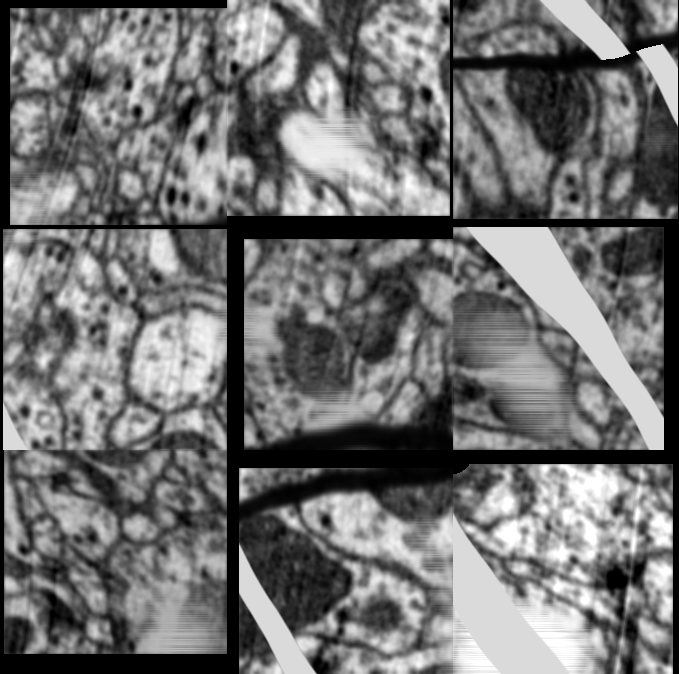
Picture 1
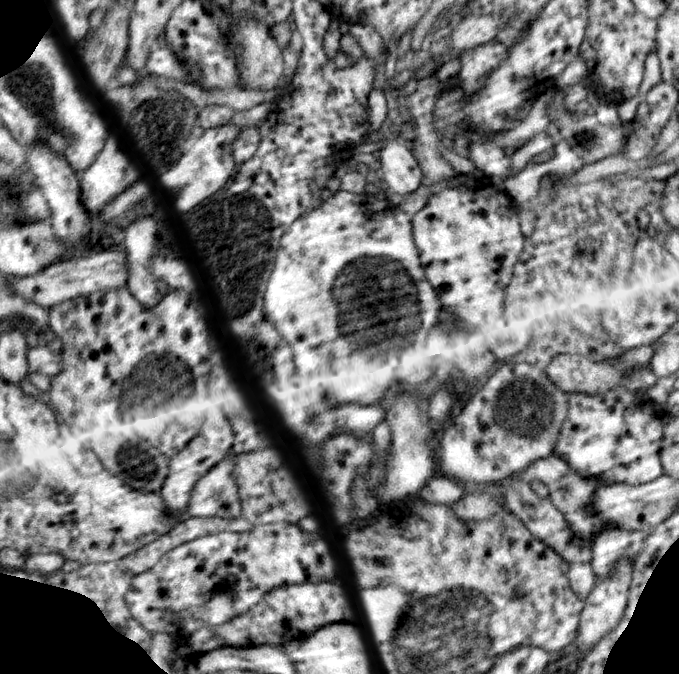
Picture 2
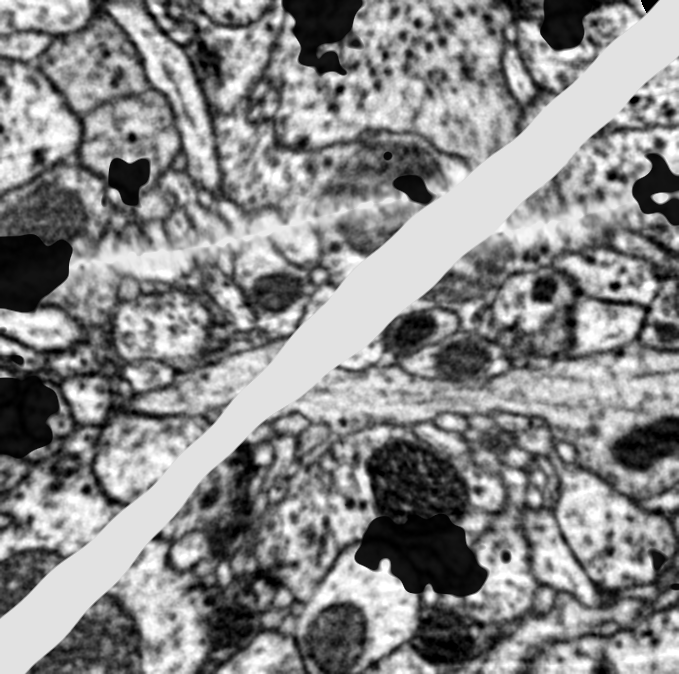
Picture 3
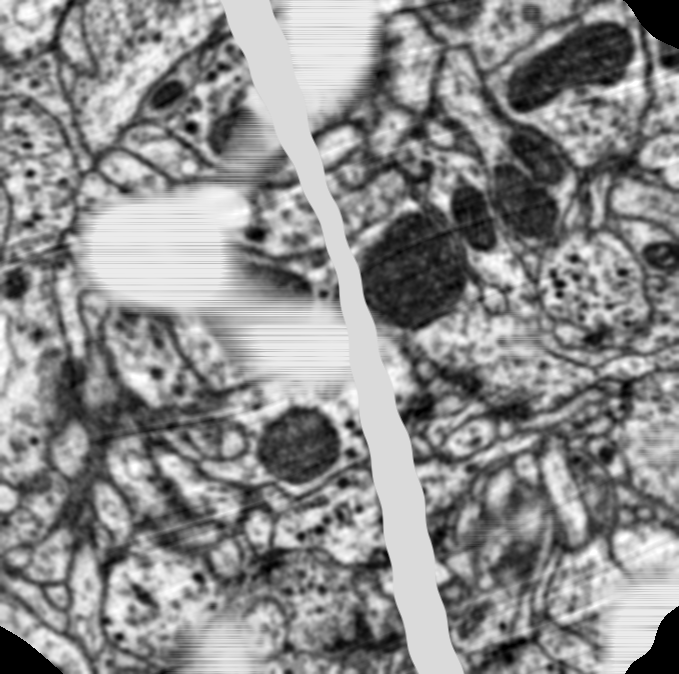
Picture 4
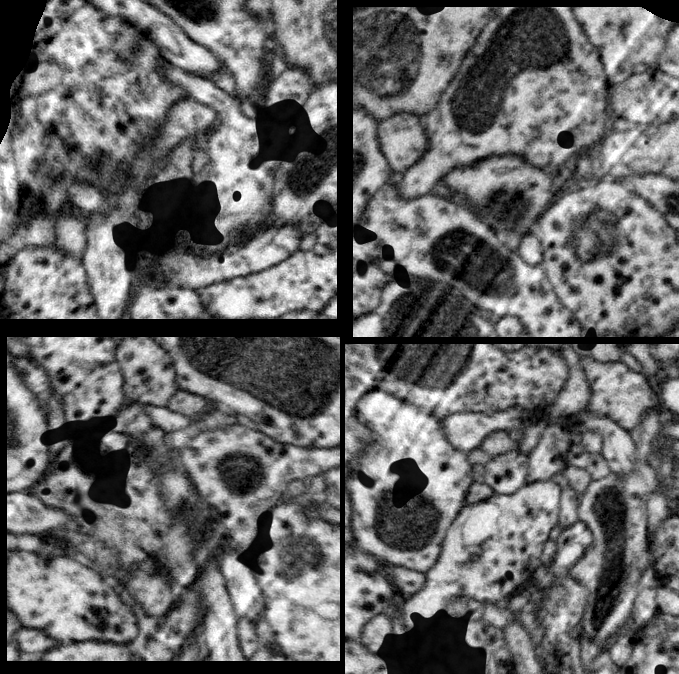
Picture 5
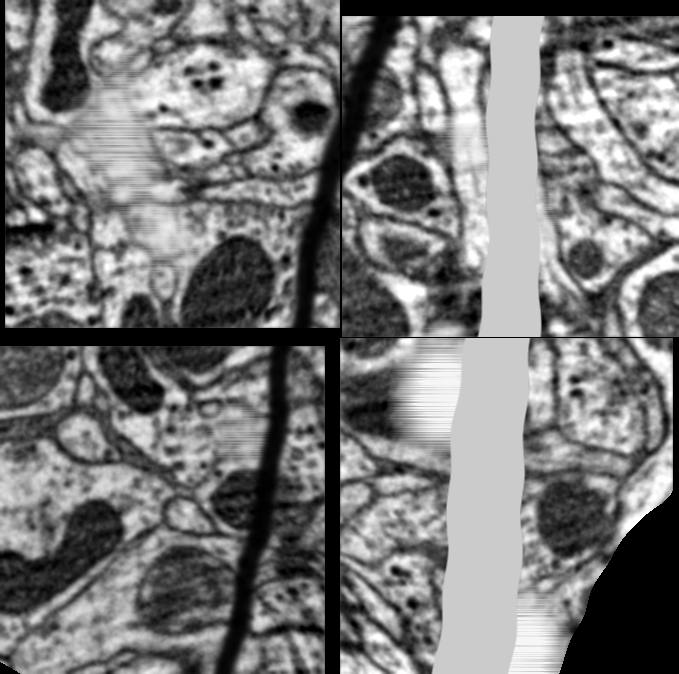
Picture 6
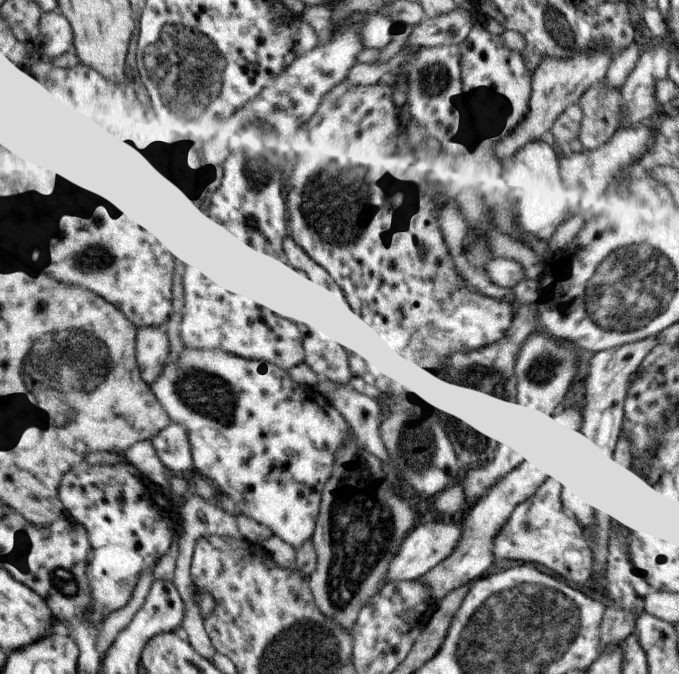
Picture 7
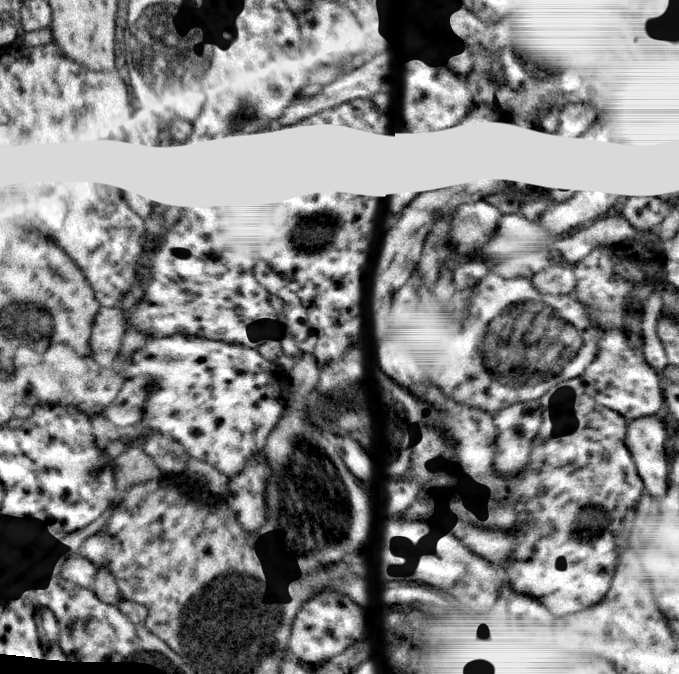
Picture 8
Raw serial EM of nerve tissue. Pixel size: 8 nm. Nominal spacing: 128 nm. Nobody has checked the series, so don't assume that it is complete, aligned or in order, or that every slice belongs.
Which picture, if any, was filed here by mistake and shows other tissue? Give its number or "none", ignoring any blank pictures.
3

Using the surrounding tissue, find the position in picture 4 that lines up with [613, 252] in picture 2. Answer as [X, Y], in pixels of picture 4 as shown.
[332, 645]

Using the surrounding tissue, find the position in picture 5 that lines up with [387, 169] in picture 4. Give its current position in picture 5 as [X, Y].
[361, 253]

